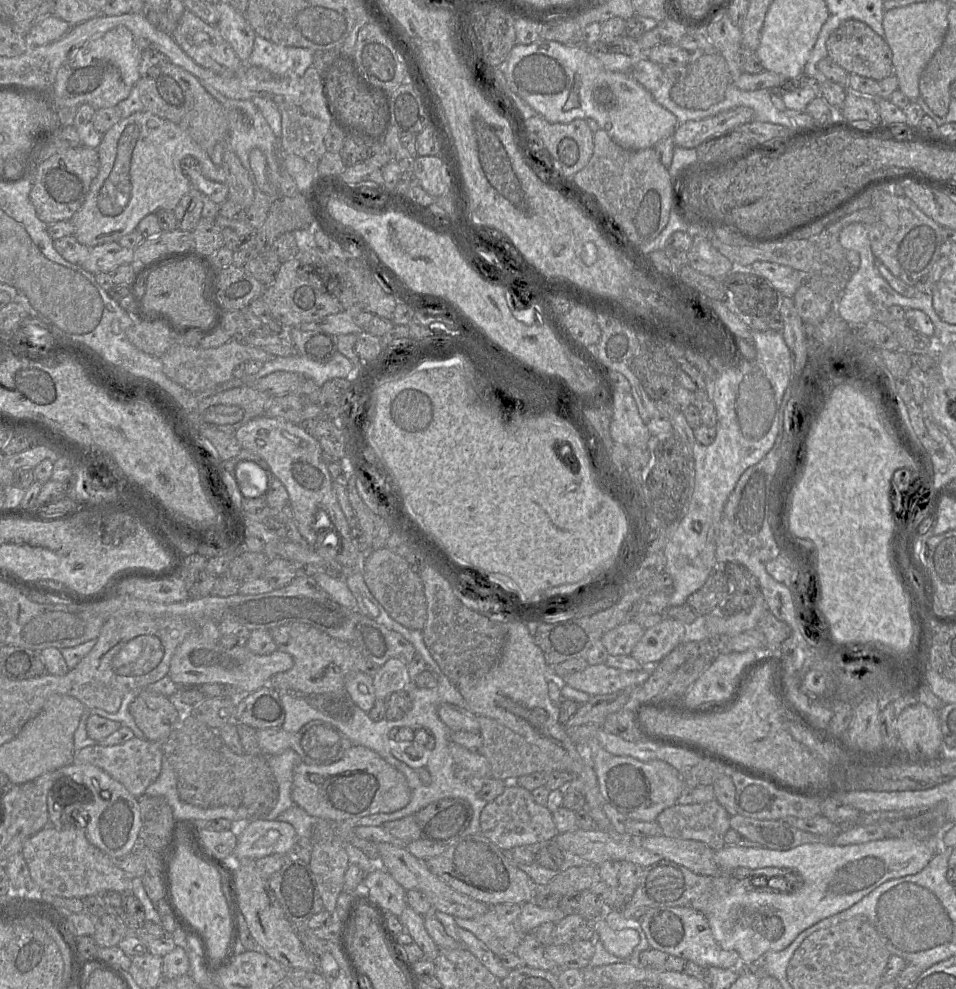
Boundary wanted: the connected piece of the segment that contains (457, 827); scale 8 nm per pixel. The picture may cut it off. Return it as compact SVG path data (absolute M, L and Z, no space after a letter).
M444 798L432 802L415 814L421 838L451 844L469 826L473 811L461 798Z

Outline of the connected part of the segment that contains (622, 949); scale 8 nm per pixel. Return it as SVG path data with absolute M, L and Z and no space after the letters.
M605 921L598 923L595 939L599 939L610 954L621 959L629 958L640 941L637 931L633 929L613 930Z

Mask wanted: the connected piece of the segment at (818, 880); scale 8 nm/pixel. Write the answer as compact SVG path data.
M885 838L862 844L838 846L833 843L807 843L787 851L768 848L724 846L715 851L714 861L719 874L733 874L740 867L758 869L778 867L791 869L799 875L800 886L789 892L729 893L727 896L758 899L757 911L766 911L765 927L771 917L778 917L782 930L775 927L775 936L770 932L771 951L782 951L805 929L819 921L850 908L882 883L896 878L917 874L934 857L926 841L916 839Z

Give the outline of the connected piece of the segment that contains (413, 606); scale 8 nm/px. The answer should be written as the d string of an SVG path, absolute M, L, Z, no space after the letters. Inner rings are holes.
M387 547L371 550L364 556L361 571L370 592L391 618L409 629L423 629L427 619L424 587L419 574L412 570L406 558Z

